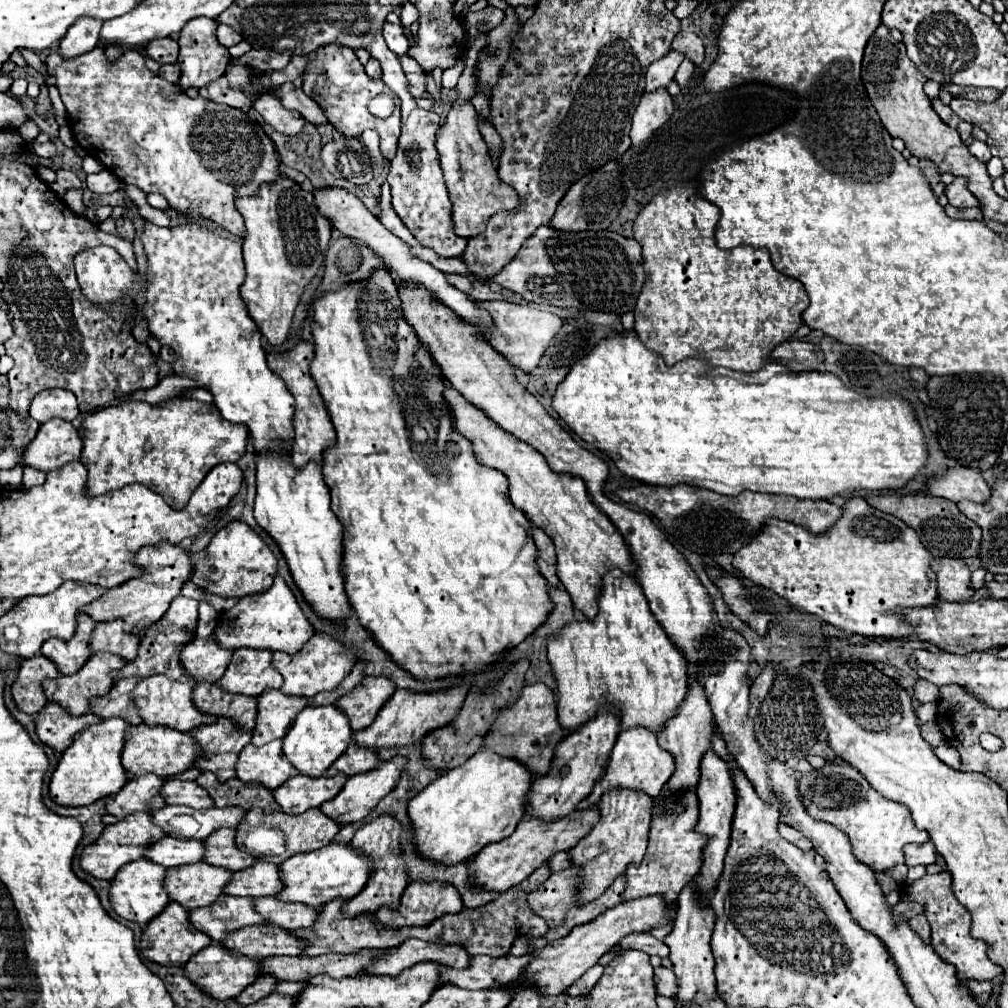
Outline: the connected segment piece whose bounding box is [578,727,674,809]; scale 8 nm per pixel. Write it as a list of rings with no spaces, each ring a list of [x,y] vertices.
[[[634,727],[630,731],[622,731],[616,739],[616,745],[610,753],[608,759],[608,767],[604,771],[604,777],[596,783],[594,791],[578,805],[578,809],[586,809],[592,805],[600,803],[600,797],[606,791],[612,791],[614,787],[622,787],[622,789],[632,789],[632,791],[642,791],[650,797],[658,797],[662,787],[668,783],[668,779],[674,773],[674,759],[668,751],[658,747],[656,735],[646,729],[646,727]]]

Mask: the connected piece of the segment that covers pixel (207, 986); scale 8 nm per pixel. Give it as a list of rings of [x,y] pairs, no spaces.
[[[212,941],[206,949],[202,949],[200,953],[196,953],[186,965],[184,965],[184,975],[198,985],[198,989],[206,995],[210,995],[212,999],[234,999],[238,997],[250,983],[254,983],[254,979],[260,973],[260,963],[256,959],[248,959],[248,957],[236,957],[232,955],[228,949],[224,949],[222,945],[218,945],[216,941]]]

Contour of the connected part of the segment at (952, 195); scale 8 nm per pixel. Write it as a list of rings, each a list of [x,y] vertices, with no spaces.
[[[956,177],[950,185],[946,185],[944,195],[948,197],[948,203],[956,209],[964,207],[978,207],[978,199],[966,189],[966,181],[962,177]]]

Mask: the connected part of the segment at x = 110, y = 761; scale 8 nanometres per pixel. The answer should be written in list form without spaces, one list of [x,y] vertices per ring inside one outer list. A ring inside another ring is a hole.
[[[104,719],[98,725],[82,731],[72,745],[62,753],[48,787],[48,795],[54,803],[66,807],[90,805],[98,799],[118,793],[126,783],[126,771],[120,763],[120,753],[124,747],[124,733],[130,725],[124,719]]]

